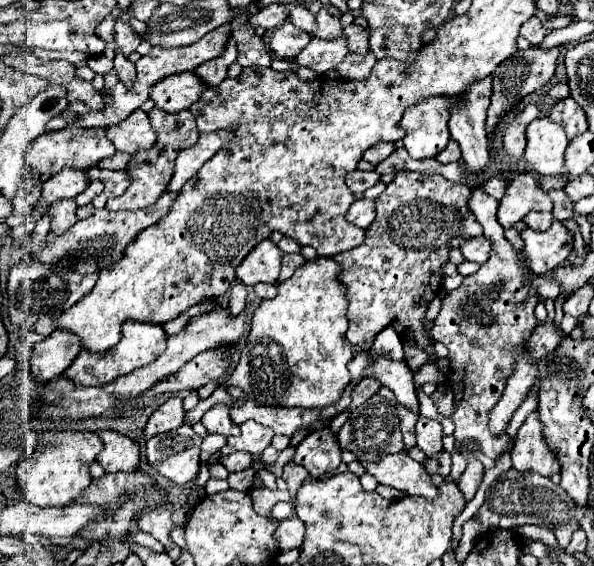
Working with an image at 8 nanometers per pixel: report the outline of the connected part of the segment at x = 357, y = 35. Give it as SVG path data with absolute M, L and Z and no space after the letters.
M350 24L344 28L344 36L348 36L348 46L352 48L352 52L356 54L368 54L370 52L370 28L368 26L358 26L358 24Z

